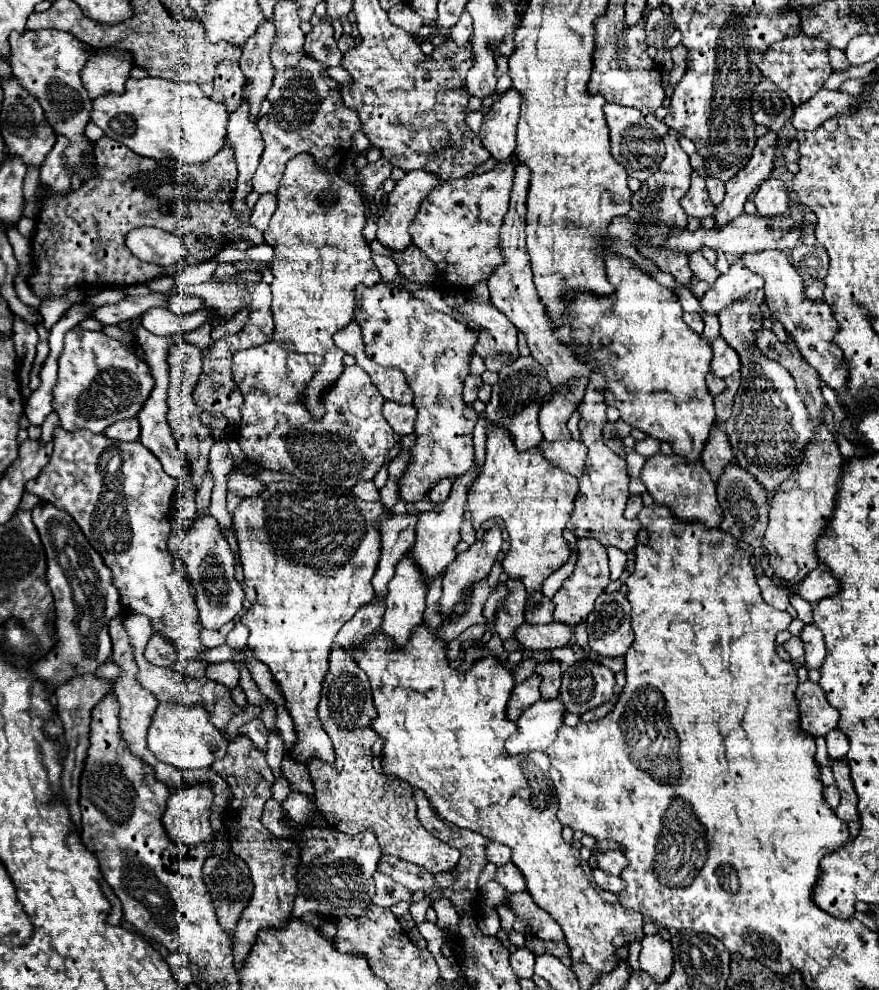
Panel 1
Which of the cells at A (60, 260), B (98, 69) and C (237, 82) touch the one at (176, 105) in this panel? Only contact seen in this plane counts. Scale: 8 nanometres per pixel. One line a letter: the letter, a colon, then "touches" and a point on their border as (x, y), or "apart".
A: touches (162, 159)
B: touches (114, 93)
C: touches (220, 102)

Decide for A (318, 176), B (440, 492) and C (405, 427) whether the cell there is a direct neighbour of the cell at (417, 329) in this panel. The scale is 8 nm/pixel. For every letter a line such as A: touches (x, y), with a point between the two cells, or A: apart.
A: touches (354, 295)
B: touches (437, 483)
C: touches (414, 418)

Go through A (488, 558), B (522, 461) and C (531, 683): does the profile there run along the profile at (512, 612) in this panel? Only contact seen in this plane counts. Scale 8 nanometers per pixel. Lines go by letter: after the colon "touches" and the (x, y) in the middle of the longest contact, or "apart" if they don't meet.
A: apart
B: touches (525, 590)
C: apart

